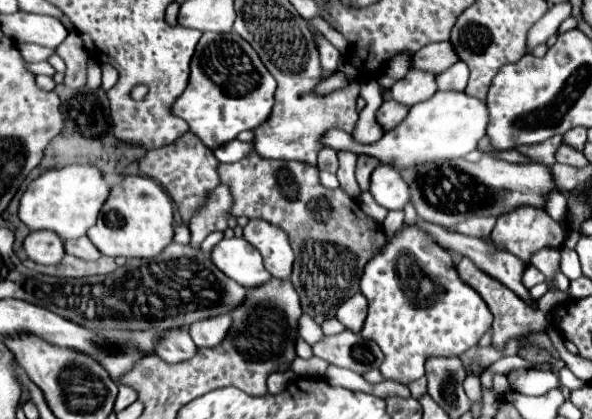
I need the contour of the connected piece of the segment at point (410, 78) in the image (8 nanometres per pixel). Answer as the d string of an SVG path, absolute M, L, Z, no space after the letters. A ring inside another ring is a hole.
M413 67L403 79L399 79L391 87L391 97L411 107L415 103L431 99L435 91L437 91L437 73L429 73Z

